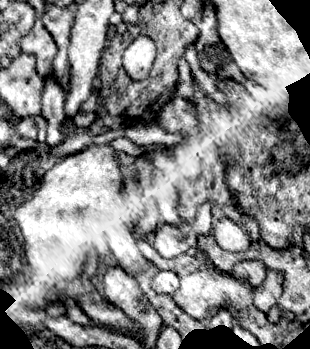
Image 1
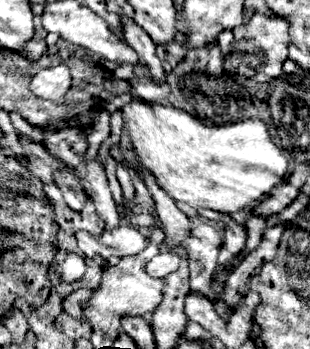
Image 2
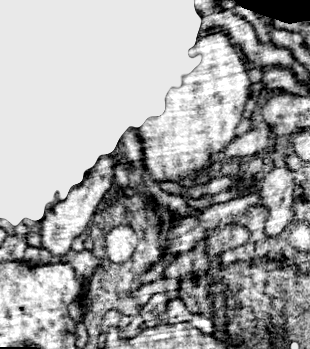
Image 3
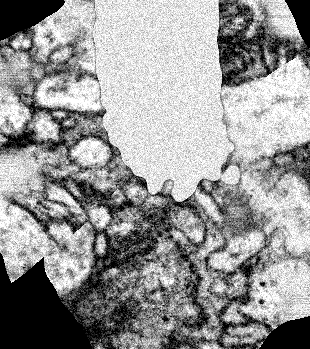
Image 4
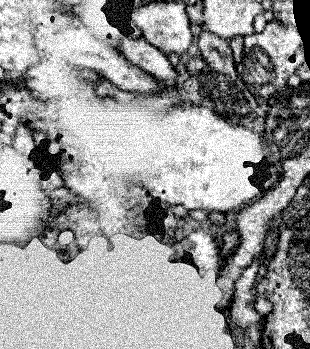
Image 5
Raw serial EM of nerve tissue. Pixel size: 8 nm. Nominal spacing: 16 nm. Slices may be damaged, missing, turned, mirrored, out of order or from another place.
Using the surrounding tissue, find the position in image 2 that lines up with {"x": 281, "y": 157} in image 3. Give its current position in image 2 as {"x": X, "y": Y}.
{"x": 156, "y": 243}

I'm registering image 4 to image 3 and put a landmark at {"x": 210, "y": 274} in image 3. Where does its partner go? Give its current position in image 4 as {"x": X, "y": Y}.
{"x": 151, "y": 228}

